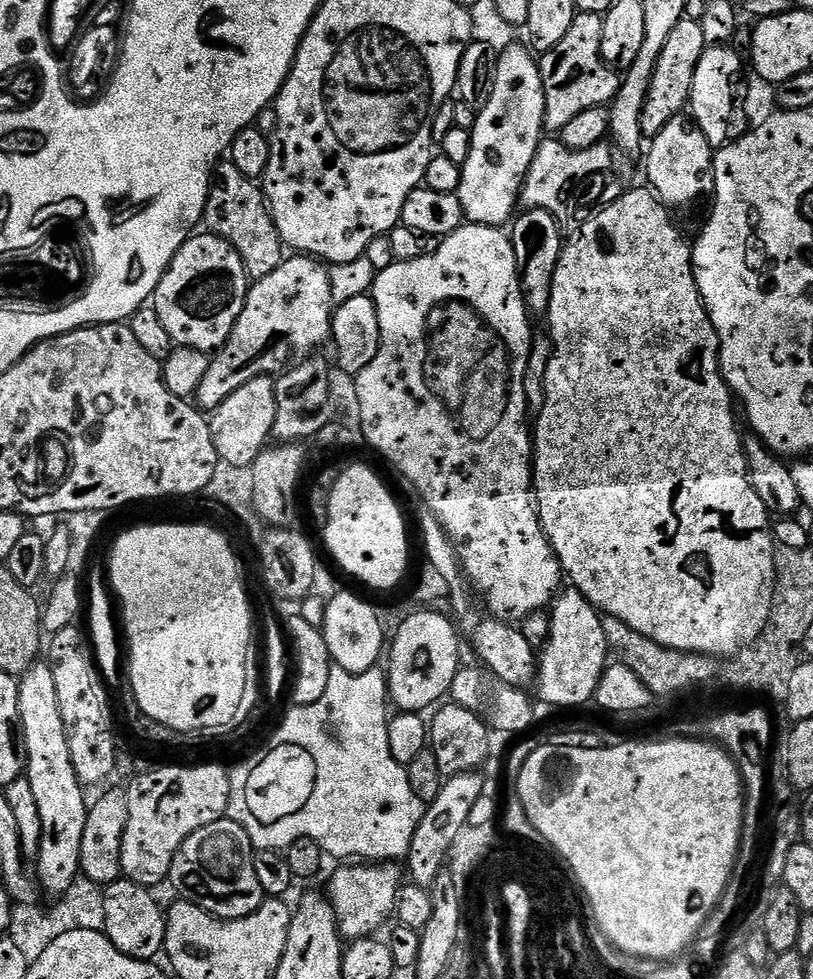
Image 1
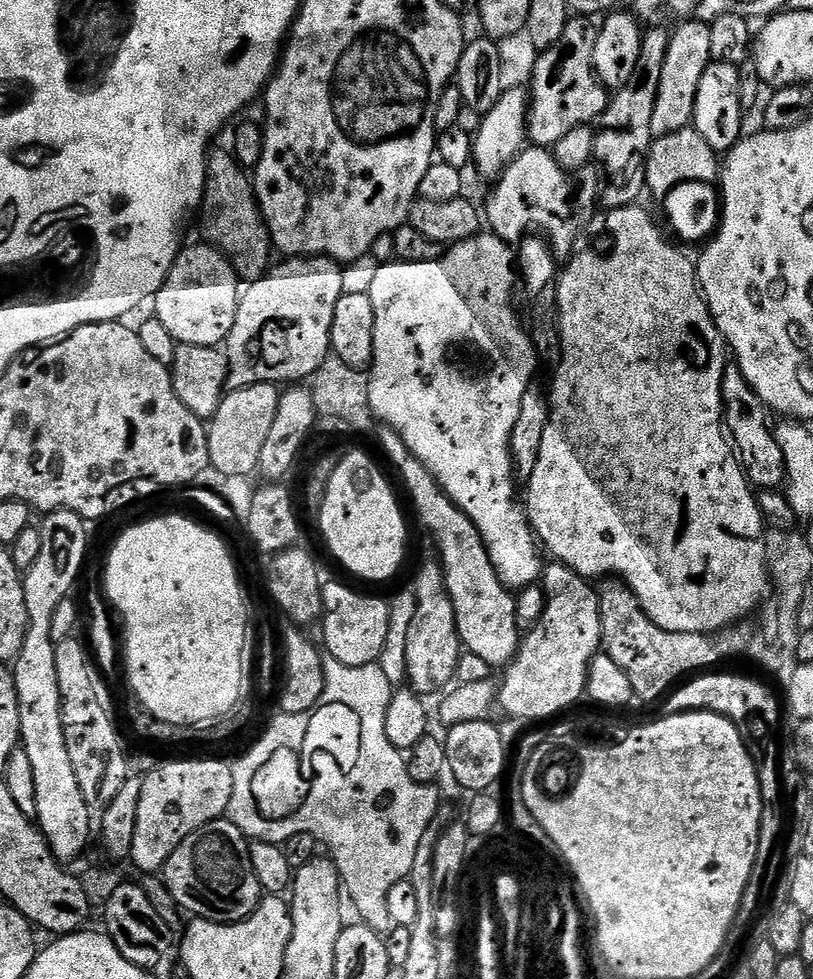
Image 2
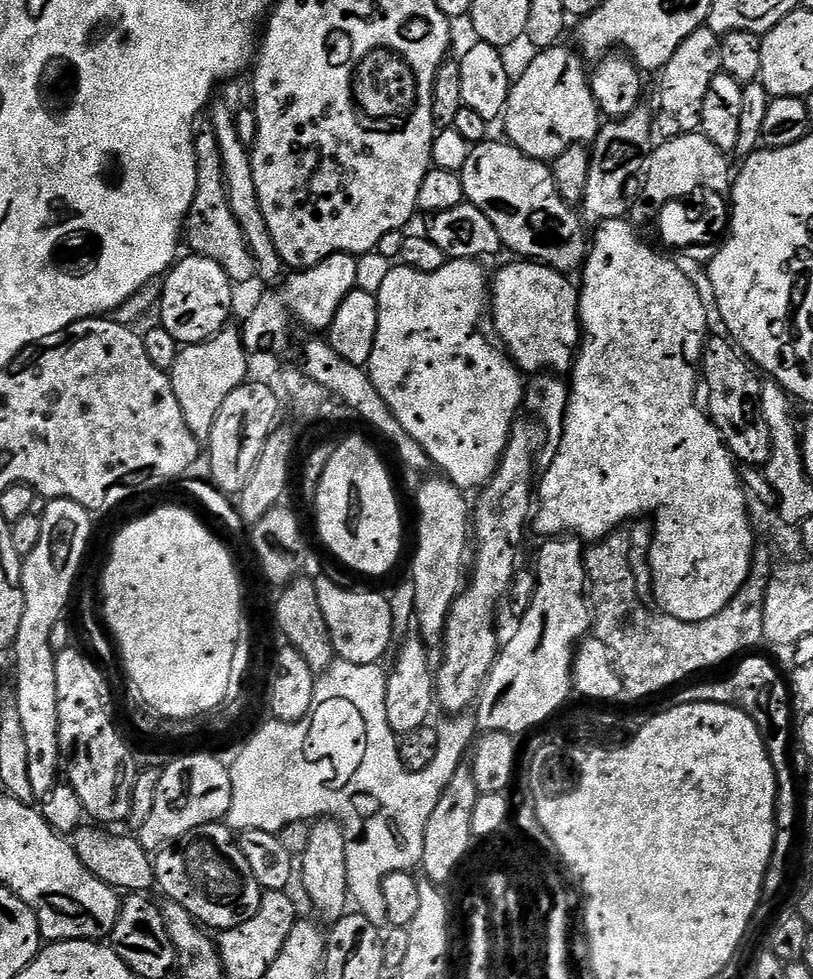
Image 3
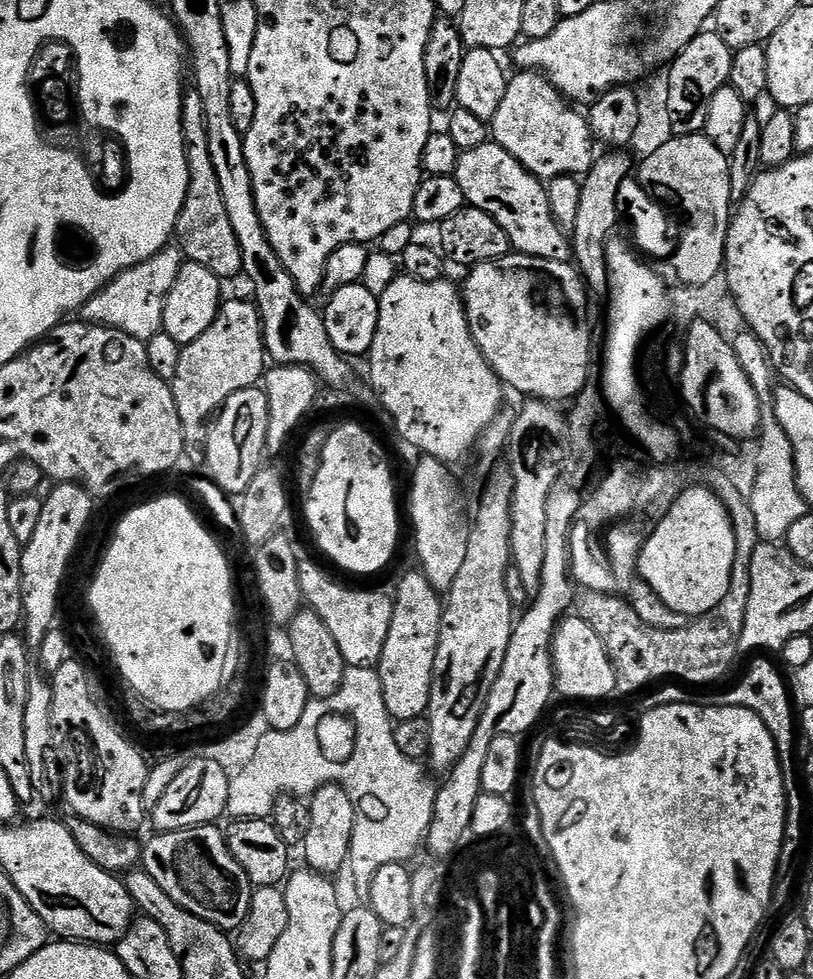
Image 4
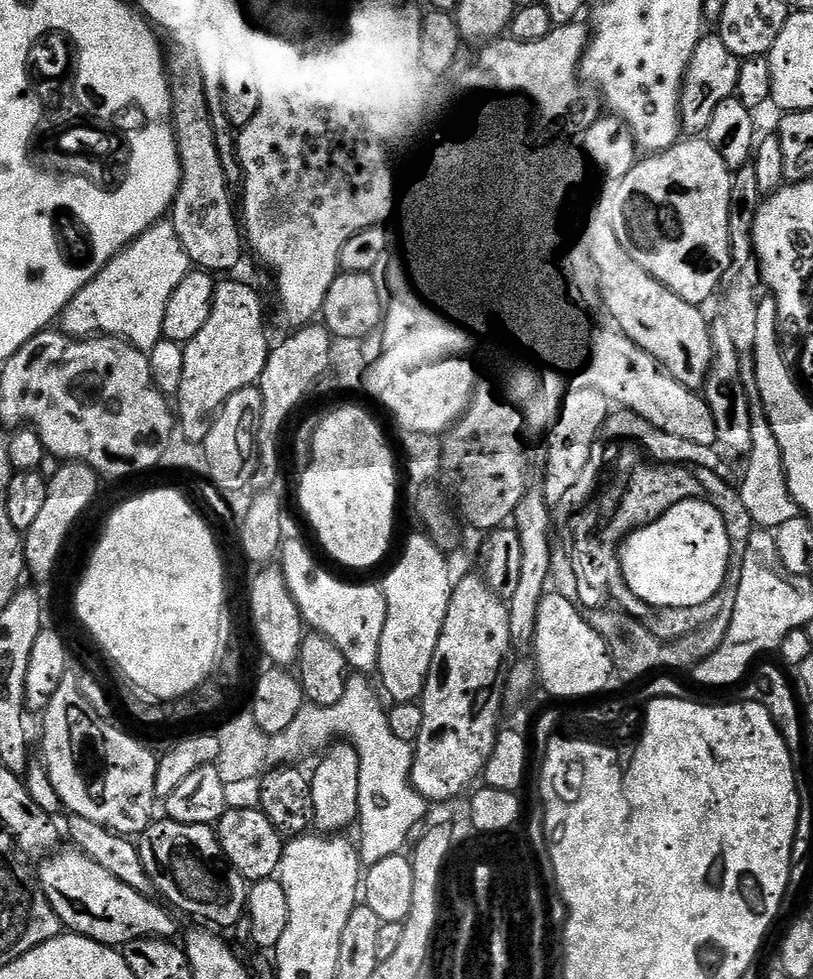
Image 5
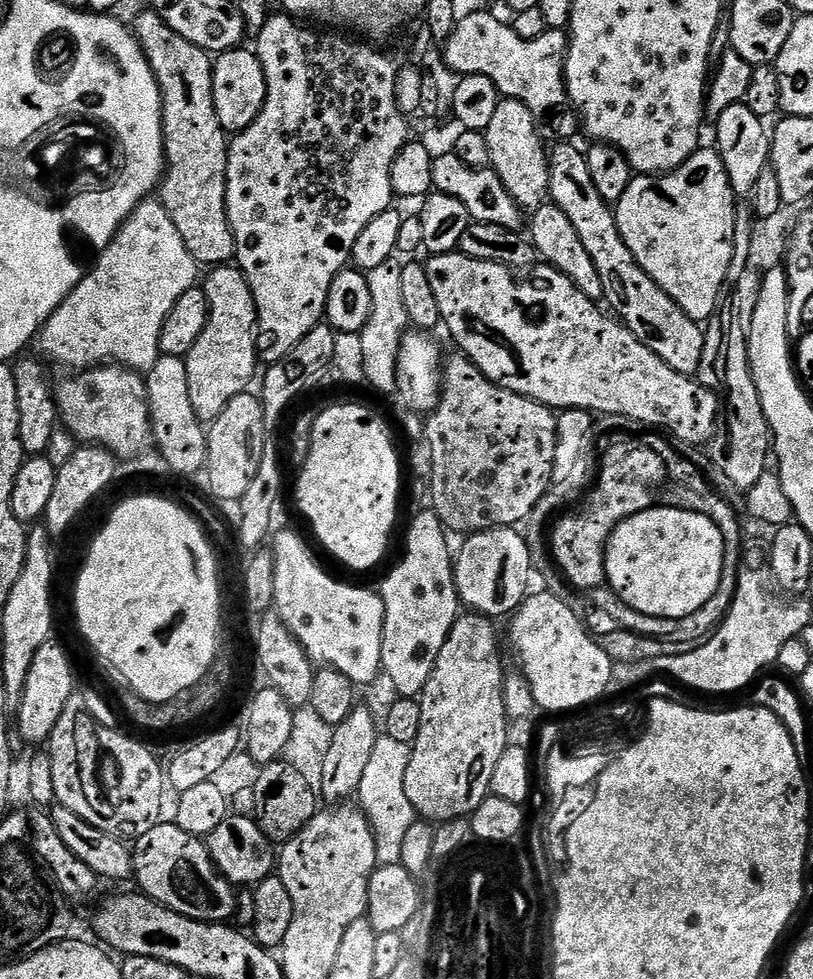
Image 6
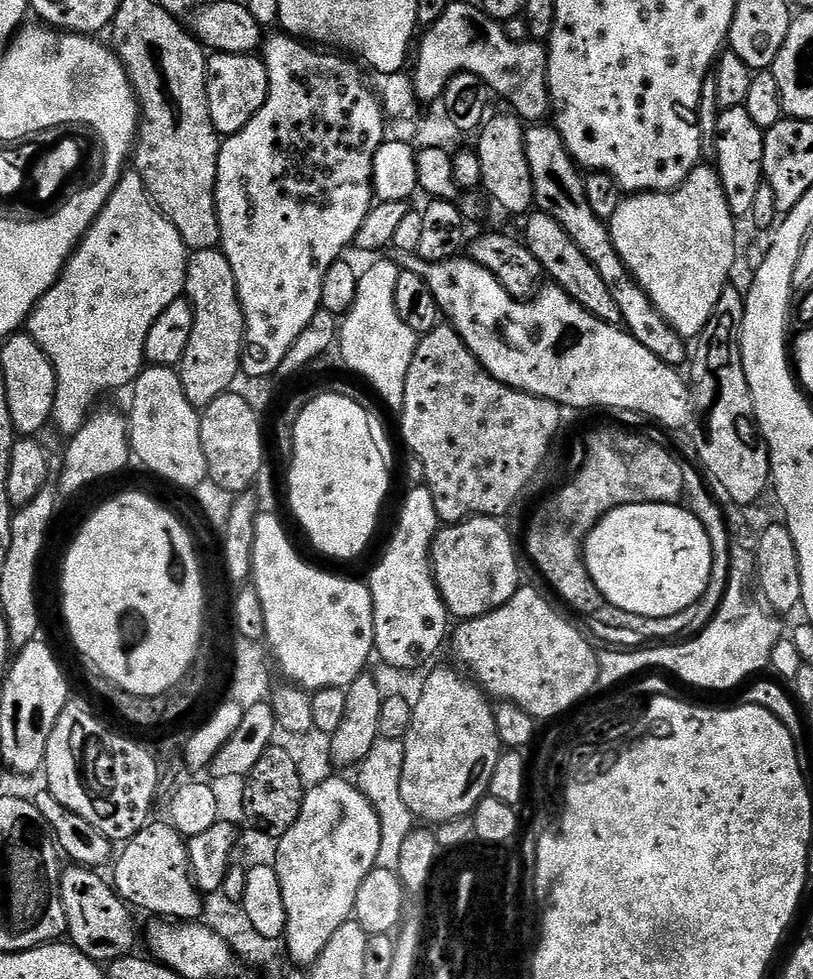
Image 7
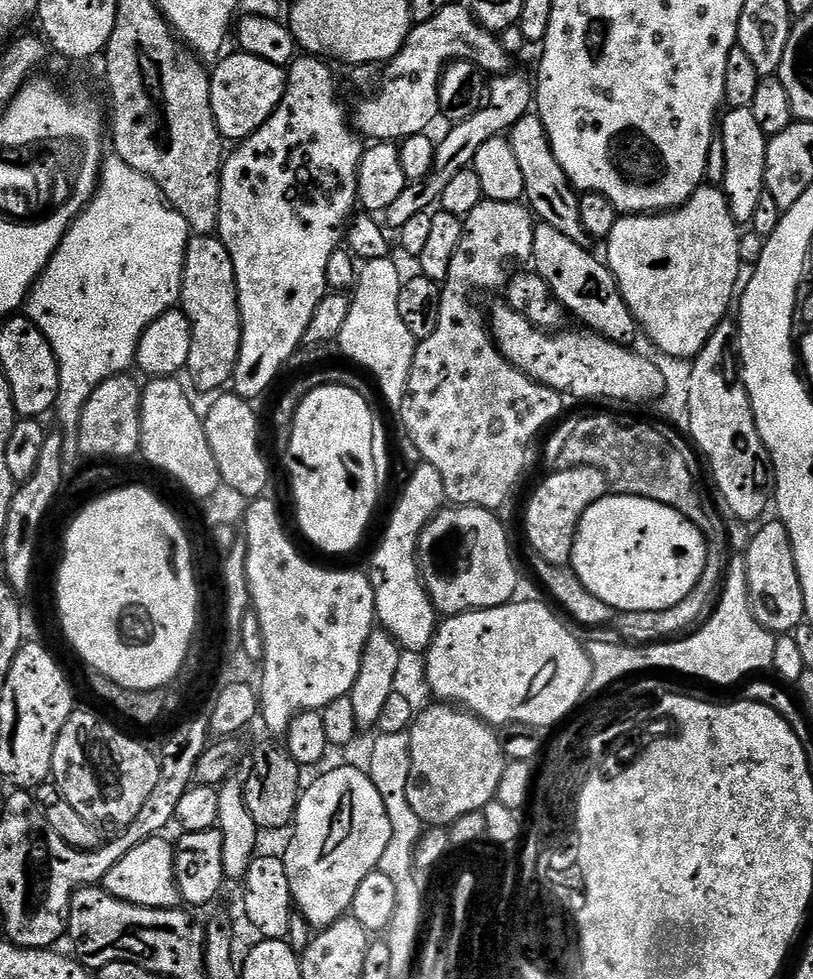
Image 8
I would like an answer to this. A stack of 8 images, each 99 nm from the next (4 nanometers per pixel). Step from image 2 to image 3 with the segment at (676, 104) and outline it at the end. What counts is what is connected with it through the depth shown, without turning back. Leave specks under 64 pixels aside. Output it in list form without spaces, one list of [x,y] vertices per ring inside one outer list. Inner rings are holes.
[[[702,27],[694,30],[678,50],[674,50],[674,58],[666,62],[666,66],[659,73],[660,79],[660,113],[654,116],[654,124],[661,137],[671,138],[685,136],[697,131],[702,118],[702,102],[706,102],[706,90],[710,90],[710,82],[721,75],[720,63],[722,50],[720,37],[713,34],[709,28]]]

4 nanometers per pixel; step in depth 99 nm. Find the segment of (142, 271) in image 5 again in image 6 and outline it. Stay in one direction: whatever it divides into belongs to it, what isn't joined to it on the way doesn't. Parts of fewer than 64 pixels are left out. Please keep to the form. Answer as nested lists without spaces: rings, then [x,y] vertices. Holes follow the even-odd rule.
[[[156,198],[142,200],[136,205],[107,246],[99,249],[95,260],[96,265],[85,271],[84,277],[74,286],[70,295],[40,327],[38,344],[40,340],[41,350],[50,359],[72,368],[68,370],[87,370],[109,362],[133,370],[152,368],[162,355],[160,334],[170,310],[174,308],[174,302],[178,302],[186,290],[197,287],[196,260],[190,250],[186,250],[186,242],[182,242],[182,234],[178,234],[174,222],[170,222],[170,214],[166,214]]]

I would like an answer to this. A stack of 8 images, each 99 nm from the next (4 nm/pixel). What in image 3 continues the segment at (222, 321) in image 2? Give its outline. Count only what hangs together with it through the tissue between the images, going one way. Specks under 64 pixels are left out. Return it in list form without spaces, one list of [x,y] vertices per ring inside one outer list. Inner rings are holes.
[[[188,254],[188,257],[177,259],[170,271],[163,277],[164,292],[158,296],[158,313],[160,312],[159,323],[171,334],[176,343],[183,346],[185,344],[197,344],[203,340],[208,340],[211,336],[216,336],[229,323],[228,315],[232,312],[232,291],[234,285],[226,270],[218,266],[218,262],[210,262],[210,258]]]

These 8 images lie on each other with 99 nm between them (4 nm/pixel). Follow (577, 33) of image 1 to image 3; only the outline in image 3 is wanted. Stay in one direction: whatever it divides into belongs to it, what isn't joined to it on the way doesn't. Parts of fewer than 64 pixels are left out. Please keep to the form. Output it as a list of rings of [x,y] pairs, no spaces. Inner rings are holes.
[[[564,47],[537,51],[526,74],[508,91],[508,105],[502,117],[507,143],[535,160],[551,162],[575,144],[591,145],[602,127],[589,69],[575,47]]]

